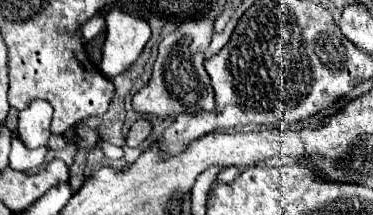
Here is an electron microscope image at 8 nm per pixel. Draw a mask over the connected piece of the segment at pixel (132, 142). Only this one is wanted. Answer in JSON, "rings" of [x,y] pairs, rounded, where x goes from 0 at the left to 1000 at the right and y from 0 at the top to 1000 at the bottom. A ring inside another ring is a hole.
{"rings":[[[389,549],[362,558],[362,567],[351,577],[351,595],[346,595],[346,633],[335,642],[340,679],[367,688],[367,679],[378,670],[378,651],[389,651],[389,642],[405,633],[405,605],[410,605],[410,577],[405,577],[399,558],[389,558]]]}

